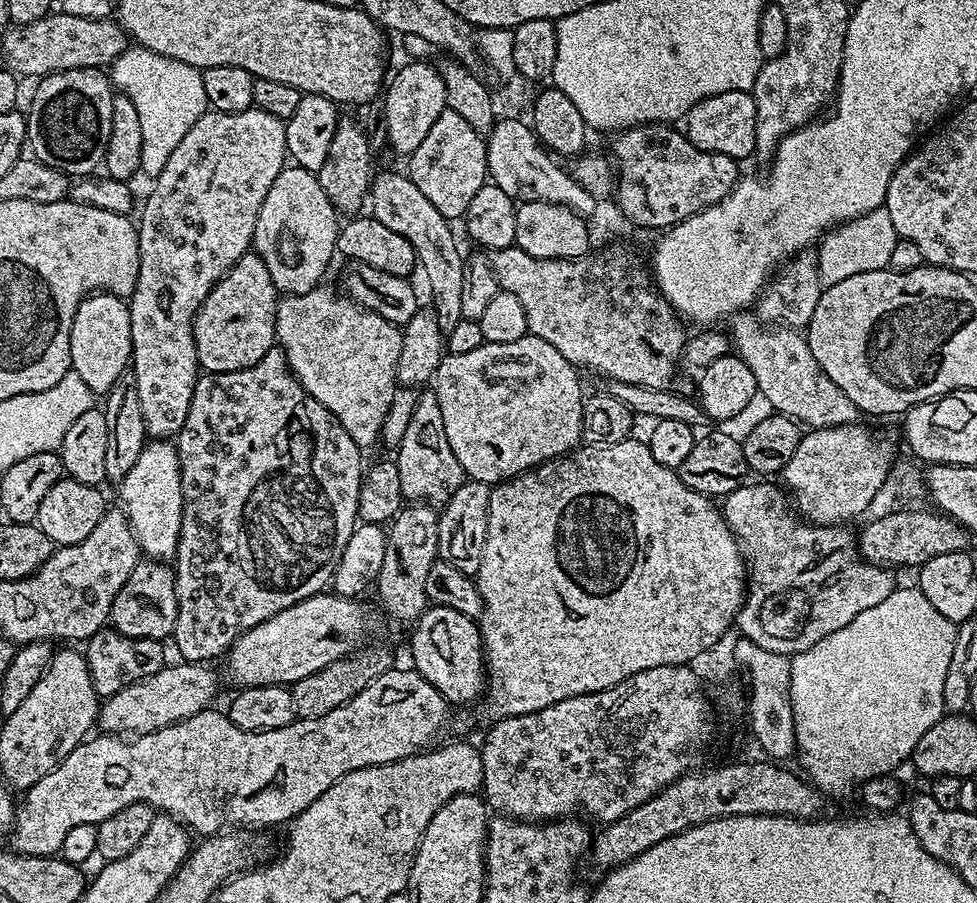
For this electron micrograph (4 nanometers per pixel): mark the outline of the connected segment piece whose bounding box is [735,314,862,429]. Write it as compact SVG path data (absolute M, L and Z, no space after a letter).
M752 314L741 315L735 321L736 336L744 340L738 355L746 362L746 366L750 366L757 393L762 400L764 396L773 413L791 416L809 429L855 424L861 419L860 409L850 402L850 398L846 398L846 394L842 394L838 386L834 386L834 382L830 382L822 366L818 366L818 358L814 358L810 350L807 335L795 328L775 322L761 322L755 315L748 315Z

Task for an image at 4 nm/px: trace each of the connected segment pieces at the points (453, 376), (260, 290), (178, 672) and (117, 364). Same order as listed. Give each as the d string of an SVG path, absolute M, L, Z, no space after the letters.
M531 334L518 338L518 342L484 343L466 354L444 355L434 377L434 391L438 406L442 406L446 442L450 442L454 458L462 462L465 477L495 486L555 456L571 453L582 440L586 392L580 389L579 375L576 365L558 354L550 342Z
M249 250L210 290L194 318L194 346L201 369L205 373L233 372L262 362L277 343L277 303L278 290L266 262Z
M169 663L158 674L135 680L118 694L107 697L100 705L99 727L108 734L141 736L205 711L216 696L215 674L207 663L177 663Z
M93 294L85 296L84 301L78 306L78 310L74 314L74 322L70 330L70 358L72 359L71 371L78 374L78 378L82 378L82 382L86 382L86 386L90 386L93 394L106 394L114 385L129 371L130 361L132 359L132 339L130 338L130 314L128 313L127 303L121 297L109 296L107 294Z

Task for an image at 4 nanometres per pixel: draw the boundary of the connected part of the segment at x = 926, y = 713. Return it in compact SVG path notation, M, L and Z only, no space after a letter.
M900 586L878 606L862 610L850 626L834 630L822 642L814 642L810 650L791 657L789 702L793 708L798 759L807 779L821 792L831 794L852 783L895 773L895 768L911 757L922 734L946 715L942 686L946 683L946 670L950 670L956 630L957 625L930 606L919 587Z

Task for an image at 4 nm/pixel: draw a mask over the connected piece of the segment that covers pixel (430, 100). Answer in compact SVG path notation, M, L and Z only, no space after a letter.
M404 64L396 72L396 77L389 79L386 84L386 91L383 93L384 100L384 132L388 135L388 144L397 152L401 158L411 156L414 150L418 150L422 138L426 138L426 134L430 134L430 126L434 126L434 122L438 122L438 118L448 107L448 95L446 94L446 86L440 77L439 67L428 64Z

